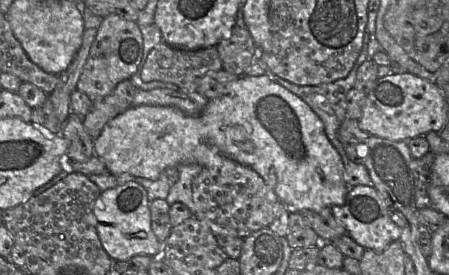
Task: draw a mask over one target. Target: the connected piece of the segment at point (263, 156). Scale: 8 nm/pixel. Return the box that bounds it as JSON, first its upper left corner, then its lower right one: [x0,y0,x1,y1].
[94,75,350,213]

